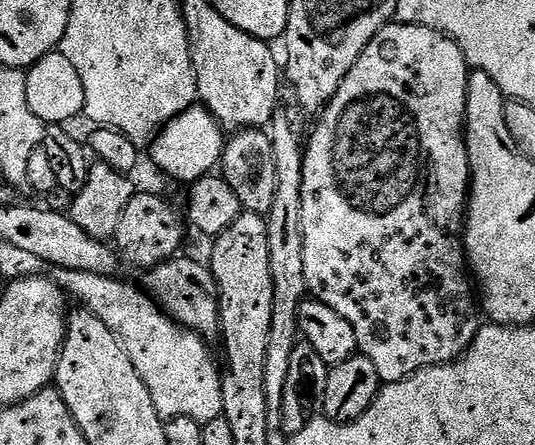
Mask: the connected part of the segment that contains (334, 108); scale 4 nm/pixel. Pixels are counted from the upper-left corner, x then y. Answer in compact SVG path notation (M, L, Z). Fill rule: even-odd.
M392 21L377 33L365 53L361 53L357 65L353 65L334 98L323 109L319 125L311 135L311 143L309 139L309 150L303 157L303 202L306 204L303 208L304 275L307 290L318 302L329 305L329 309L341 313L341 317L353 325L359 338L359 351L377 365L377 373L384 384L399 383L426 367L455 362L479 335L481 307L477 302L476 284L469 274L465 250L465 216L471 190L471 162L465 134L468 76L467 57L448 35L415 23Z

